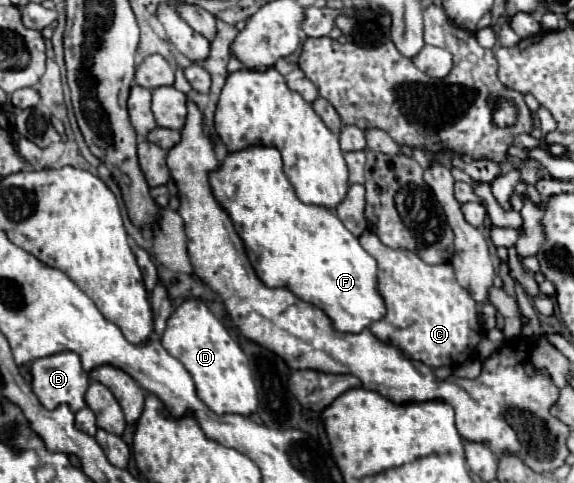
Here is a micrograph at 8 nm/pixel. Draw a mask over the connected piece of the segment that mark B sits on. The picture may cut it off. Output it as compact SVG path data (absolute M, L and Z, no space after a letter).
M60 352L48 358L40 358L34 360L30 364L30 374L32 374L32 392L36 394L36 398L42 402L42 406L46 406L48 410L66 404L72 412L78 412L86 406L84 402L84 394L88 390L90 384L90 376L88 372L82 368L80 364L80 356L76 356L76 352Z

